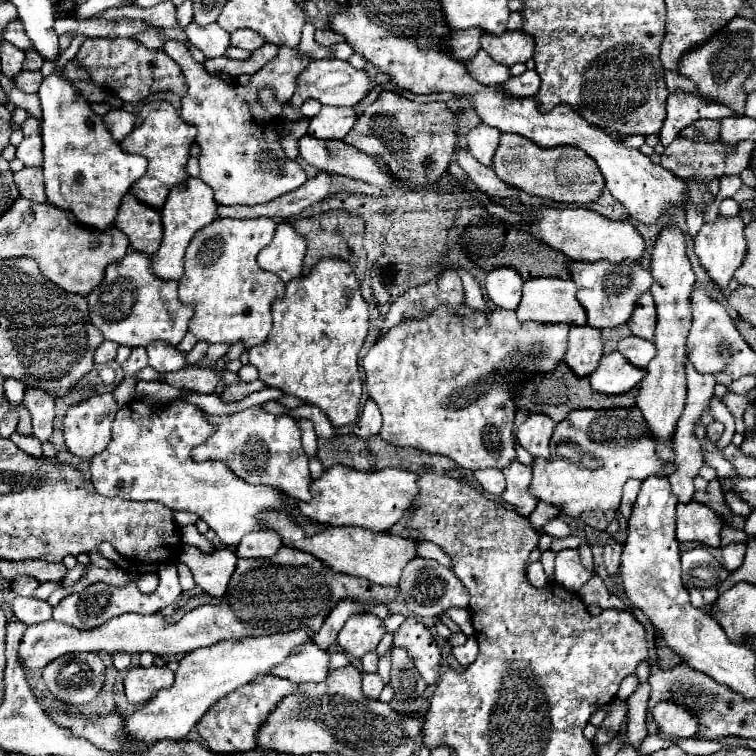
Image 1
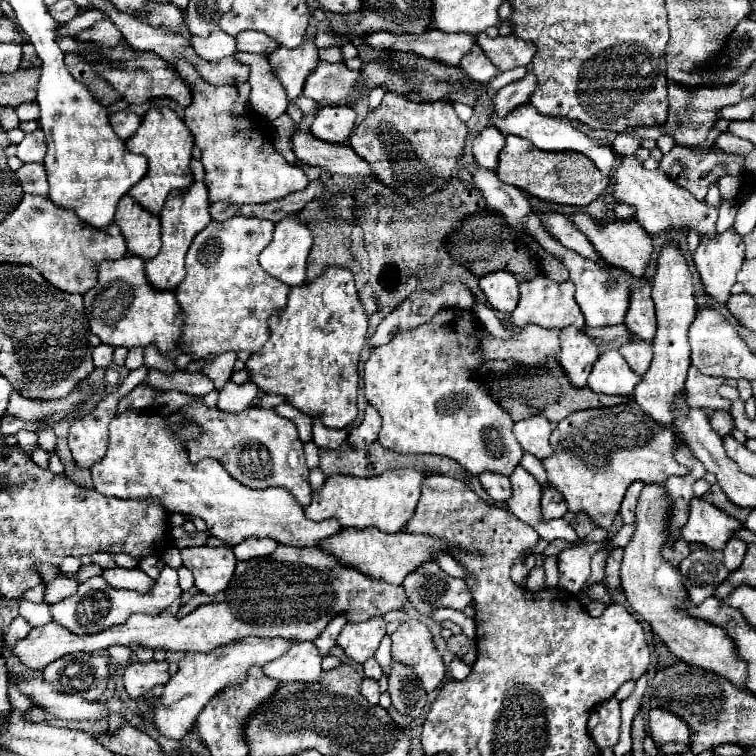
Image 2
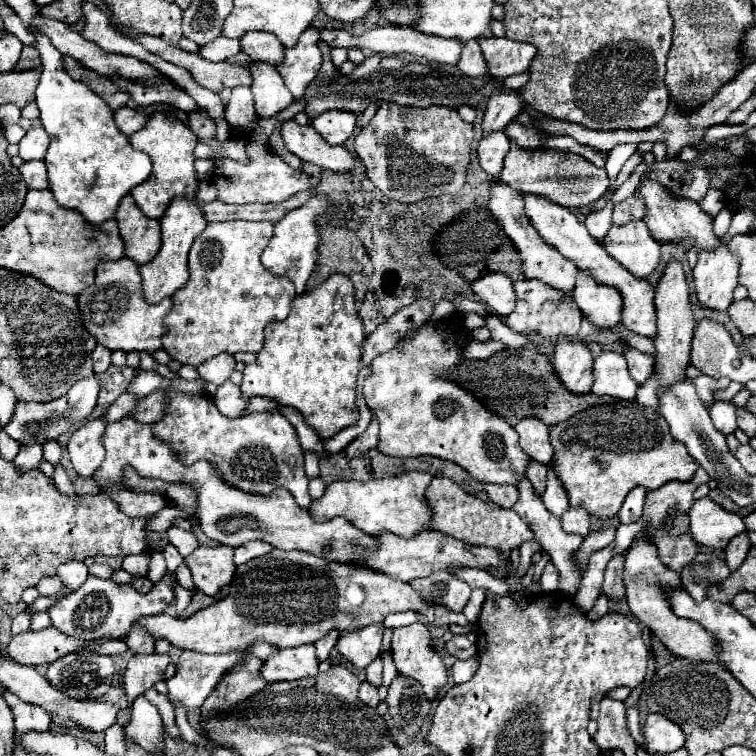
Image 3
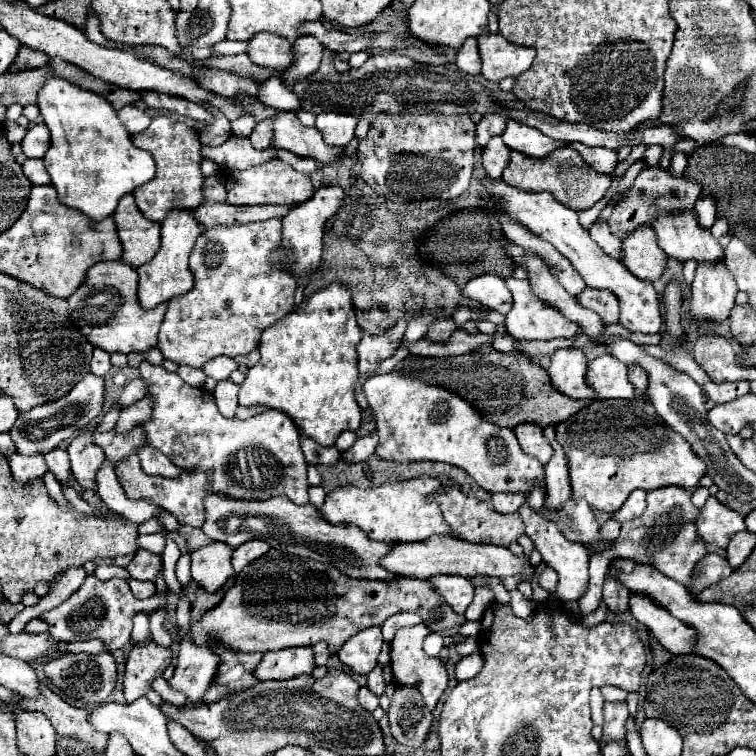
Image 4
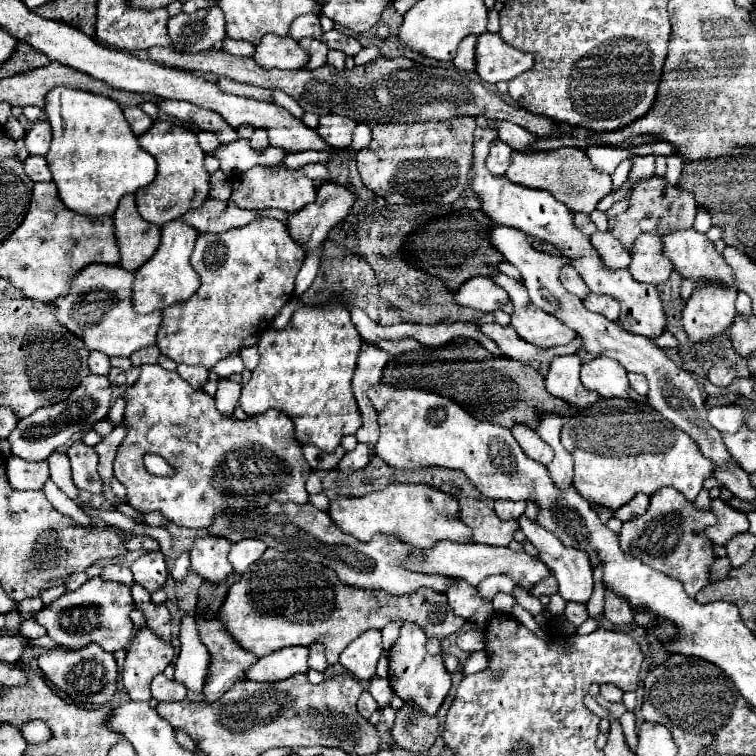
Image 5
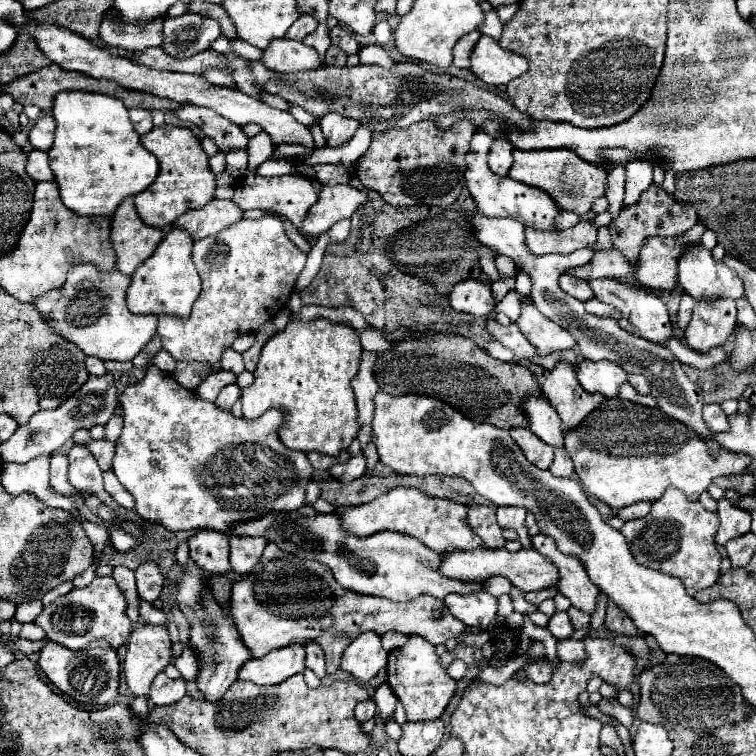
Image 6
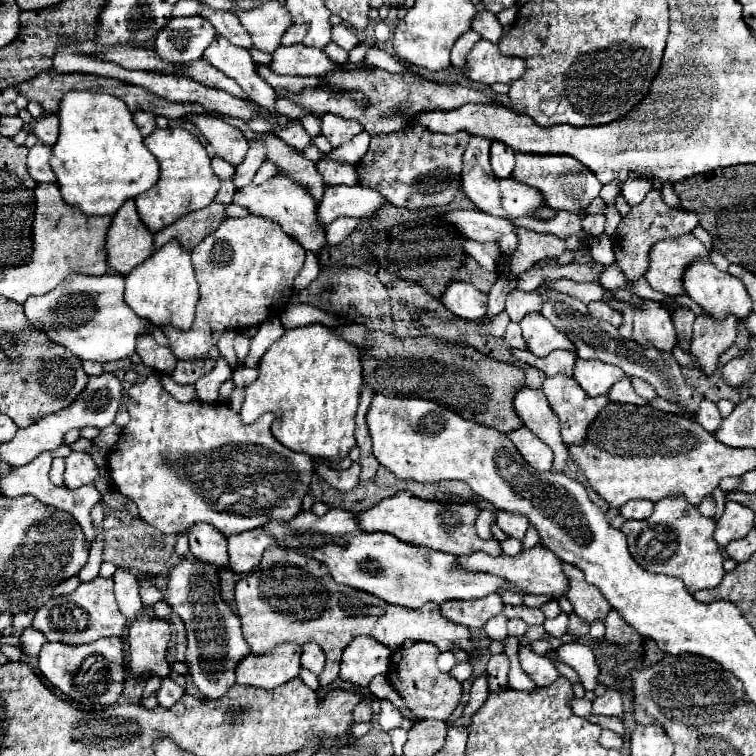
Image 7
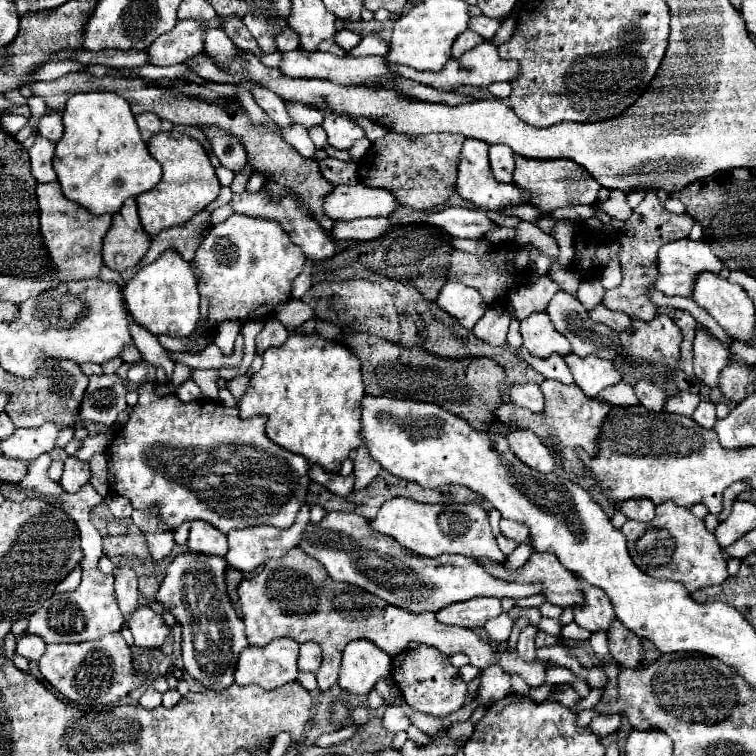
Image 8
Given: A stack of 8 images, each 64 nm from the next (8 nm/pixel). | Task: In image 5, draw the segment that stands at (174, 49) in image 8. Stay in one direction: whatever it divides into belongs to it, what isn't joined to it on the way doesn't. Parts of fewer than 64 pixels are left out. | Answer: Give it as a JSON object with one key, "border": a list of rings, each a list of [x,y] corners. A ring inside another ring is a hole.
{"border":[[[220,6],[212,10],[196,10],[194,14],[178,14],[168,18],[168,36],[176,52],[202,52],[226,36],[226,22]]]}

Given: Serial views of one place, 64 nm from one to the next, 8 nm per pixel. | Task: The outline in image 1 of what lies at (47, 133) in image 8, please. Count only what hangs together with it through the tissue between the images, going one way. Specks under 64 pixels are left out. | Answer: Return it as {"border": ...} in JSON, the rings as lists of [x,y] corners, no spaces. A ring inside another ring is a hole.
{"border":[[[40,134],[26,136],[18,144],[16,158],[22,160],[26,166],[42,166],[42,136]]]}

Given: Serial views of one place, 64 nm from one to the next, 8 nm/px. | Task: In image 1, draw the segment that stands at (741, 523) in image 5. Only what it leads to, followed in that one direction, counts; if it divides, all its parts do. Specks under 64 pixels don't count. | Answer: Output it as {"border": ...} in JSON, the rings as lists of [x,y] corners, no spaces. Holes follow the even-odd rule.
{"border":[[[690,502],[678,504],[676,510],[676,538],[680,542],[702,542],[706,546],[720,546],[720,530],[724,520],[706,504]]]}

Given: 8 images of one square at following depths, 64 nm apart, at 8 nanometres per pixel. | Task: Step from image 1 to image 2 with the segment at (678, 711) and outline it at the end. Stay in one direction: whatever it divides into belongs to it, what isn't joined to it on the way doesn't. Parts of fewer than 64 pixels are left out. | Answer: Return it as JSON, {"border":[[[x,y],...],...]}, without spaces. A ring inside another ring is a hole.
{"border":[[[662,708],[652,710],[648,734],[652,736],[656,746],[662,746],[668,742],[688,742],[688,738],[690,738],[688,726],[678,716],[674,716]]]}

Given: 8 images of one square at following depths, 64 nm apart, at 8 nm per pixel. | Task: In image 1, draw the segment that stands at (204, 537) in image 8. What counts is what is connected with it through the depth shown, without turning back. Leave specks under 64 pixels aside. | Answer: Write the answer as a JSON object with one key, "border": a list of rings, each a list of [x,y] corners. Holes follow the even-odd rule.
{"border":[[[184,544],[180,550],[180,562],[184,562],[206,594],[222,598],[228,586],[228,580],[236,568],[236,554],[230,548],[216,548],[214,552],[206,554],[196,546]]]}

